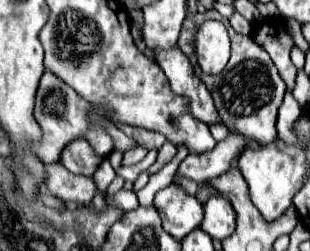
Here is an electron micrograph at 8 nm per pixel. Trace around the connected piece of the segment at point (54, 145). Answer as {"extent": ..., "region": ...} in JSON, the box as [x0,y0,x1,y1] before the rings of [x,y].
{"extent":[30,70,88,162],"region":[[[46,70],[40,78],[40,86],[36,92],[36,106],[34,106],[34,118],[40,124],[42,138],[34,144],[30,144],[30,150],[42,160],[42,162],[58,162],[62,148],[74,140],[82,138],[82,134],[88,128],[88,102],[80,98],[68,84],[64,84],[60,78],[56,78],[50,70]]]}

